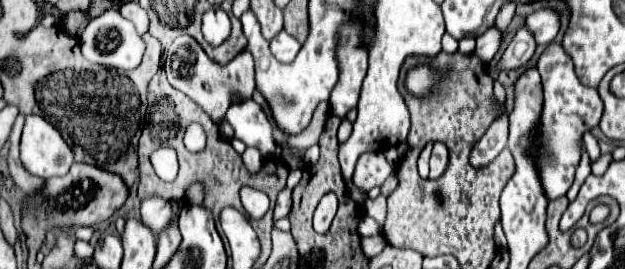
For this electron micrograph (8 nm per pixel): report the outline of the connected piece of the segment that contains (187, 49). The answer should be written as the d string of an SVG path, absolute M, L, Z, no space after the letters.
M187 34L179 36L171 48L165 54L165 72L167 72L167 80L173 88L181 90L183 94L187 94L191 100L197 102L197 106L203 108L205 114L209 114L209 118L217 124L219 120L225 118L225 112L229 108L229 98L233 92L239 92L241 96L249 98L249 92L253 94L255 90L255 62L251 52L241 52L237 54L227 66L221 66L217 62L213 62L203 48Z

